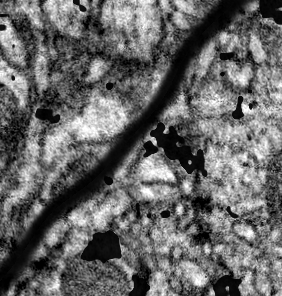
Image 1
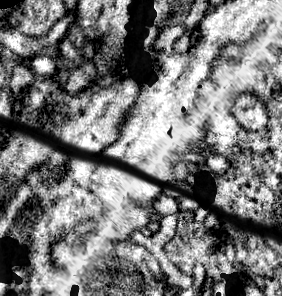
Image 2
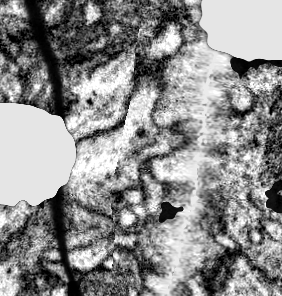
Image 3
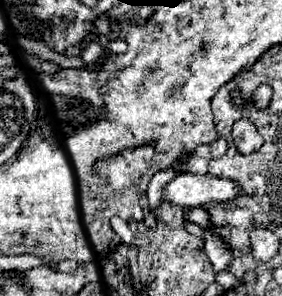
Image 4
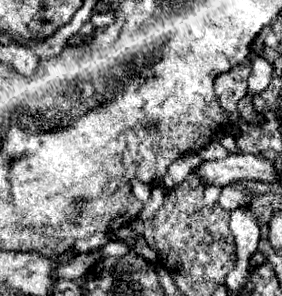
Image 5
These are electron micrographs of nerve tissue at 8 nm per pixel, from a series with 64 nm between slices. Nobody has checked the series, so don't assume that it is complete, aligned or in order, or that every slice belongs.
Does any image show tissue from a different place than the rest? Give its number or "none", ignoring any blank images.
none

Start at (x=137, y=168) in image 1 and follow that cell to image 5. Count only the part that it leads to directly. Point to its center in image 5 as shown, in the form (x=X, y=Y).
(x=232, y=168)

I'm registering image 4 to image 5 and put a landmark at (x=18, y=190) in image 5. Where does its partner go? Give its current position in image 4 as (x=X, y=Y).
(x=26, y=201)

